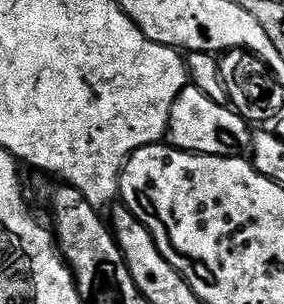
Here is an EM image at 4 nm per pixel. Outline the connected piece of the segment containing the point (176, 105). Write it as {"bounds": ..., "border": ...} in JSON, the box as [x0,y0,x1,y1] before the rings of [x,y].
{"bounds":[168,84,252,158],"border":[[[187,84],[172,104],[168,142],[177,150],[186,150],[190,154],[240,158],[251,153],[252,126],[230,106],[221,106],[216,104],[216,100],[208,100],[200,88]]]}

